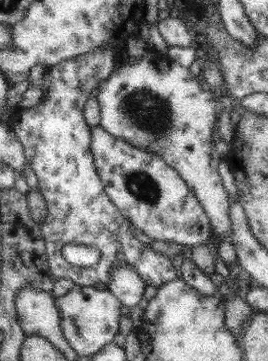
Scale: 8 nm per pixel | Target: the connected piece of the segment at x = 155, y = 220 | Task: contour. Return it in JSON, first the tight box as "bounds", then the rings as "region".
{"bounds":[92,125,213,249],"region":[[[100,125],[92,128],[97,169],[101,169],[105,193],[121,215],[152,240],[175,242],[186,249],[209,242],[213,236],[209,218],[193,190],[175,169],[155,153],[113,137]]]}

